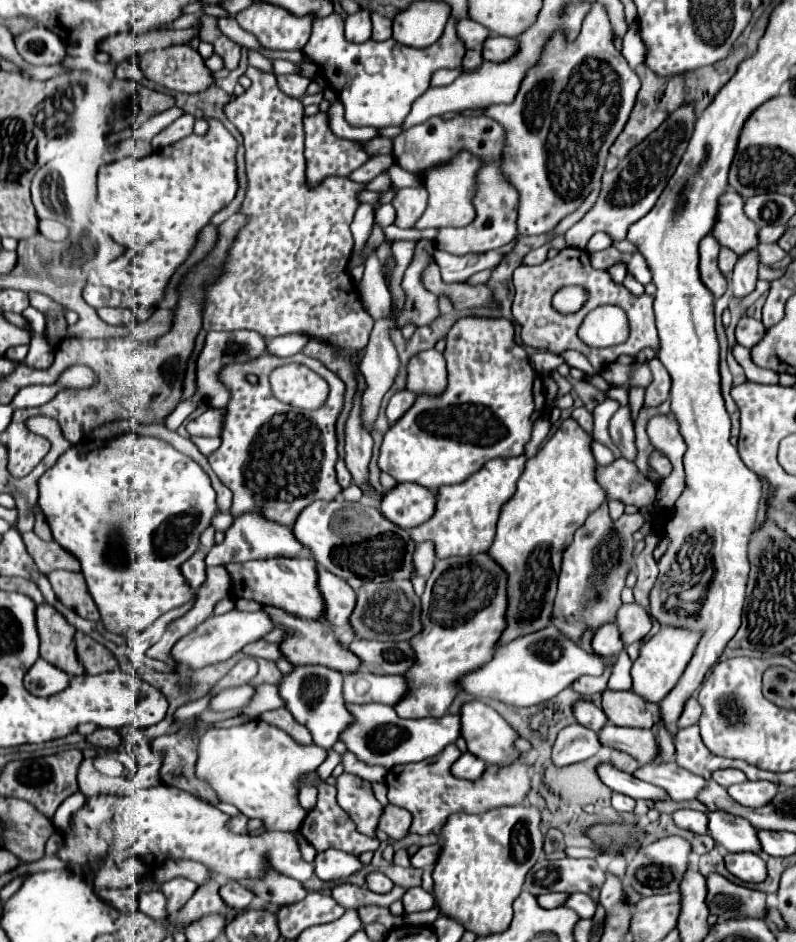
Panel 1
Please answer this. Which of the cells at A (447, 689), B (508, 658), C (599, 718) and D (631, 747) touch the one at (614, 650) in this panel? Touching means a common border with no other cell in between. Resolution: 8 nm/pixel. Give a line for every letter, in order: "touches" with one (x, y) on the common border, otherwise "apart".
A: apart
B: touches (603, 656)
C: apart
D: apart

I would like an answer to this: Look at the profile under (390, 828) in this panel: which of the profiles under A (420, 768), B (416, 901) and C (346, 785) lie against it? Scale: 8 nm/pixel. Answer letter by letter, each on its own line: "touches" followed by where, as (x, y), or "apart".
A: touches (405, 810)
B: apart
C: touches (379, 817)

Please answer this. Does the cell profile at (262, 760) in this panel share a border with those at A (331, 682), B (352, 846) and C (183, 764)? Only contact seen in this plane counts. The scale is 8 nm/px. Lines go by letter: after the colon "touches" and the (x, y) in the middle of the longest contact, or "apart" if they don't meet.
A: touches (321, 746)
B: touches (301, 822)
C: touches (200, 776)

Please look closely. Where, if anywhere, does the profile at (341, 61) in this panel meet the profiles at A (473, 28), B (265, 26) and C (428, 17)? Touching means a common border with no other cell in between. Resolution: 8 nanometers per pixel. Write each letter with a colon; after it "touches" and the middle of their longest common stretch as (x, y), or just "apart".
A: touches (459, 36)
B: touches (309, 34)
C: touches (422, 47)

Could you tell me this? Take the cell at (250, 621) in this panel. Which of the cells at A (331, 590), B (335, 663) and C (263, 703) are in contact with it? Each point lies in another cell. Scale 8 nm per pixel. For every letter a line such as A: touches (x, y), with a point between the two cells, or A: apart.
A: apart
B: touches (269, 616)
C: apart

